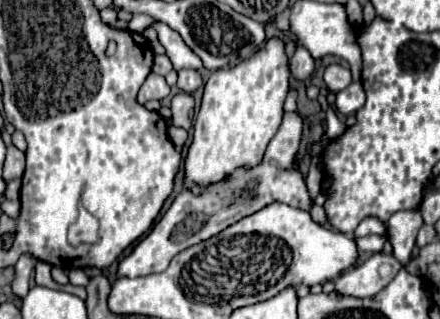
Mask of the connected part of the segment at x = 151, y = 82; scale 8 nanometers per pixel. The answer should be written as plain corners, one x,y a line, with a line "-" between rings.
151,73
145,83
141,85
141,91
139,91
139,103
147,103
149,99
165,99
169,95
169,85
165,81
165,77
161,75
155,75

